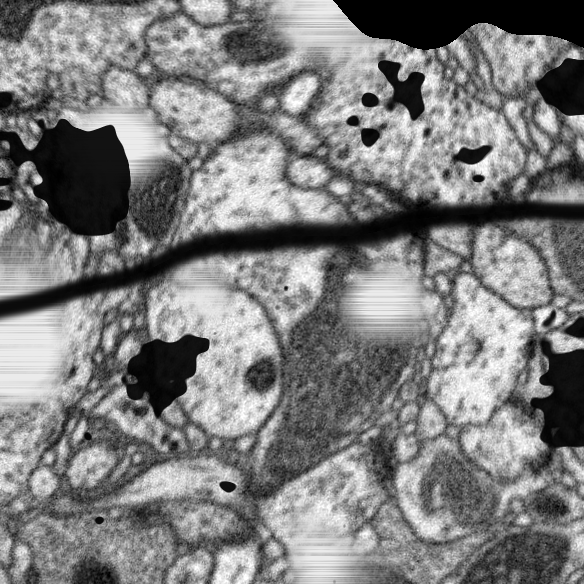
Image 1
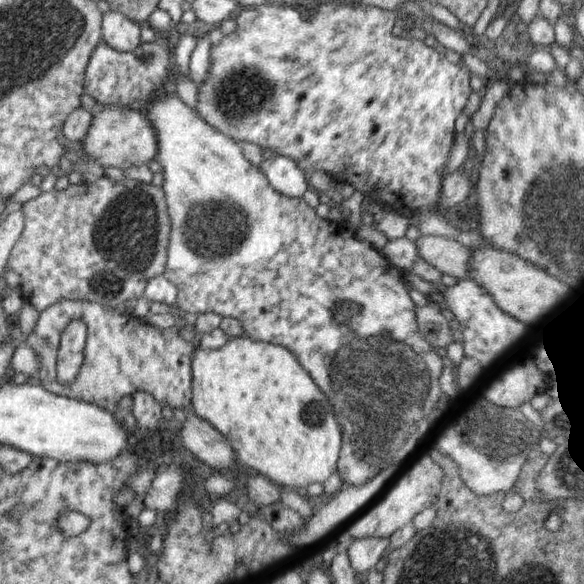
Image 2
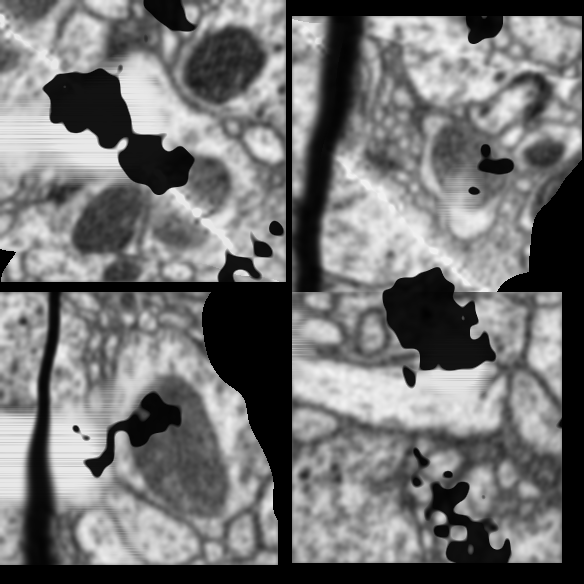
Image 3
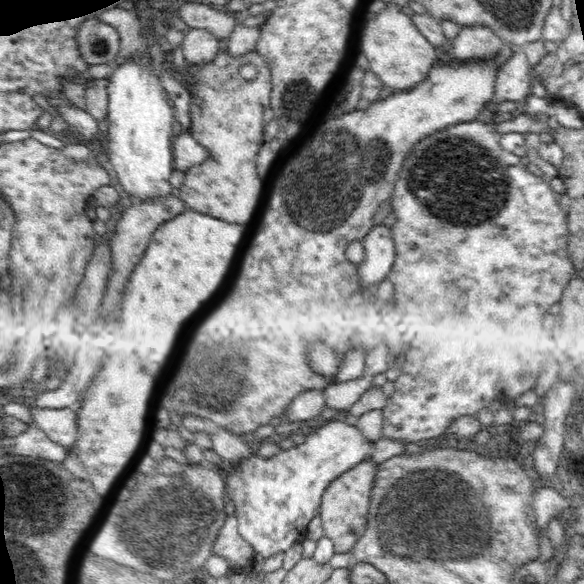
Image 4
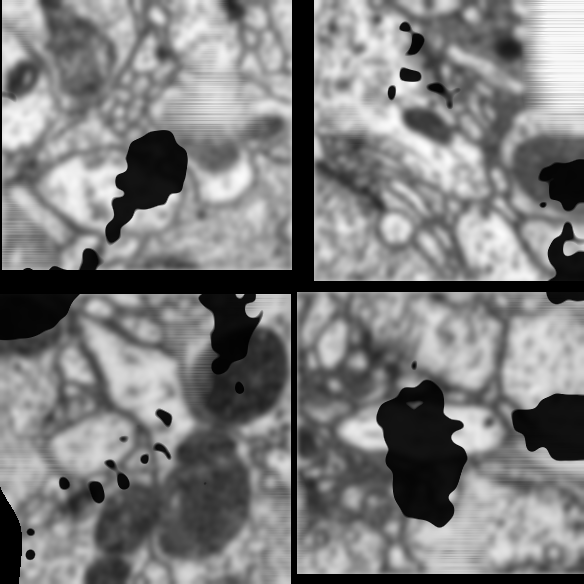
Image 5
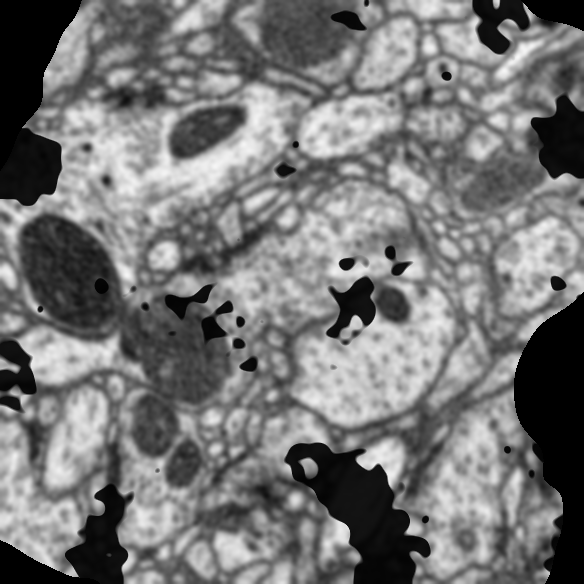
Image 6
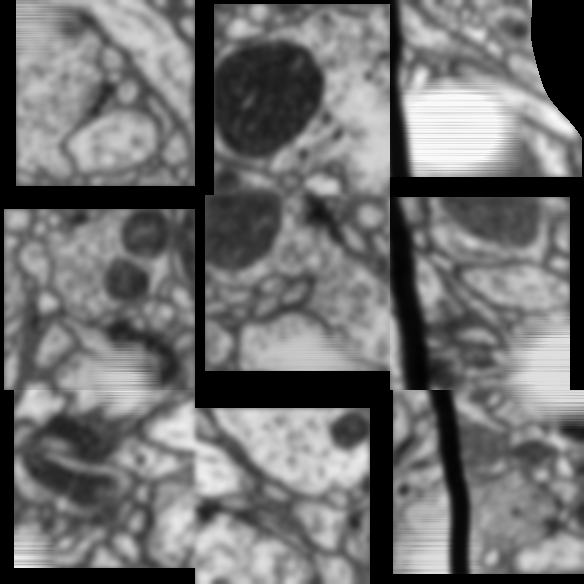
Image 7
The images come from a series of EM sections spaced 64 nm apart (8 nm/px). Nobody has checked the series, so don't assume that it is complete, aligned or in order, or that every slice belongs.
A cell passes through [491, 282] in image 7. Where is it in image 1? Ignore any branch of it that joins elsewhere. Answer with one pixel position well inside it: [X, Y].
[509, 268]

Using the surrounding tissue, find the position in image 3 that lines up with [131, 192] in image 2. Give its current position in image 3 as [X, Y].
[116, 186]

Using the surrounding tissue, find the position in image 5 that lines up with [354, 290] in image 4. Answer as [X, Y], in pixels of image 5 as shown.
[327, 163]

